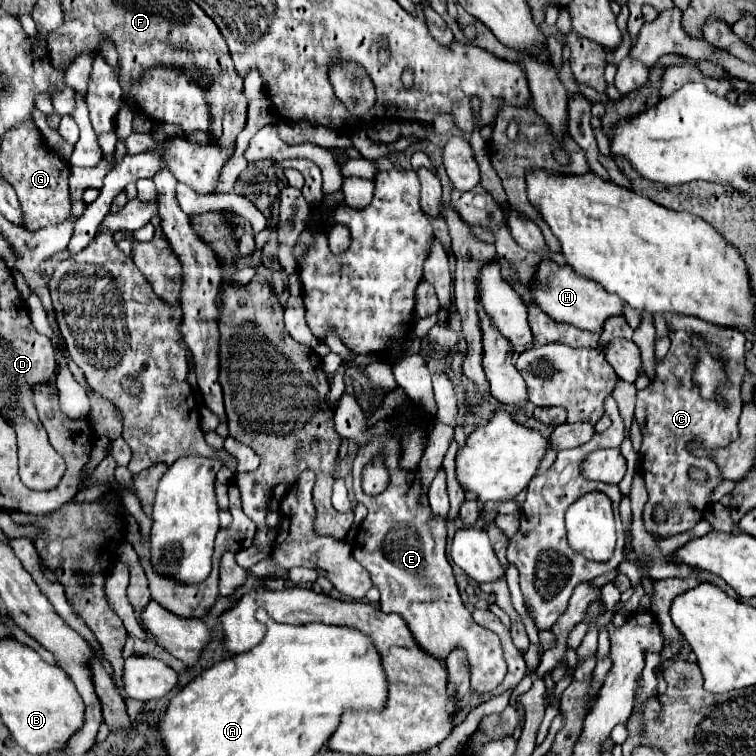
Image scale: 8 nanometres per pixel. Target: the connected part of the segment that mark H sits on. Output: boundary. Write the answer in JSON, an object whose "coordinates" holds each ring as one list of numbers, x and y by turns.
{"coordinates":[[542,260,538,264,536,274,534,274,534,282,530,286,530,294,532,294,532,302,540,310,544,310,552,320,566,322,566,324,572,324,576,328,598,332,598,334,602,332,604,320,608,316,624,312,624,308,622,308,624,302,616,294,606,292,594,280,578,276,570,266,560,266,556,262,552,262,552,260,550,262]]}

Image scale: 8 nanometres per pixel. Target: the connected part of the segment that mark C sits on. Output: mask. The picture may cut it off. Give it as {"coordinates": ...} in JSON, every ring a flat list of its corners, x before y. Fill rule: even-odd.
{"coordinates":[[664,314,664,318,666,318,668,336,670,336,672,344,670,344,668,354,662,360,656,360,656,366,654,366,656,376,654,376,654,380,650,380,650,384,644,390,638,390,638,402,636,402,636,414,634,414,636,420,638,420,638,424,640,424,640,428,642,428,642,436,644,436,642,448,640,448,640,456,642,456,640,472,644,476,646,490,648,490,648,502,644,506,644,524,646,524,646,530,652,536,658,536,658,538,670,538,670,536,676,536,676,534,692,530,704,518,704,514,708,512,708,508,712,504,714,490,724,482,720,466,714,462,714,458,710,456,710,452,728,446,732,440,736,440,740,436,740,432,738,432,738,418,740,418,740,412,742,412,740,384,742,384,744,372,746,372,746,366,744,366,746,336,744,336,742,330,728,328,728,326,726,328,724,326,716,326,716,324,704,322,704,320,696,318,696,316,686,316,686,314],[692,334,704,334,704,340,708,342,710,352,714,356,722,358,726,362,726,366,728,366,728,384,724,386,724,396,730,402,728,408,716,404,714,400,704,400,698,394,698,388,692,382,692,370,694,370,694,360,696,360,696,352,694,352,694,348,690,344,690,336],[692,442,700,442,700,446,704,450,708,450,708,454,706,456,692,454,688,450,688,444,692,444],[690,466,698,466,698,468,708,470,708,482,704,486,698,486,698,484,690,482,690,478,688,478,688,468],[656,504,662,504,668,510,668,522,666,524,652,522,652,510,654,510]]}

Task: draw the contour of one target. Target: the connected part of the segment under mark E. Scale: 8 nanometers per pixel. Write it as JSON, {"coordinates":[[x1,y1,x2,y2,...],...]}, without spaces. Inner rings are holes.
{"coordinates":[[392,434,370,440,362,446,354,460,354,494,368,508,364,522,358,526,352,550,354,558,370,572,372,584,380,590,380,610,390,610,402,616,416,644,444,664,454,648,464,648,470,664,472,692,492,692,506,676,500,638,472,622,472,614,464,606,452,566,446,558,446,524,444,518,434,518,428,500,420,496,418,472,402,472,398,468,400,444],[372,458,382,458,390,482,382,494,368,496,362,490,362,470]]}

